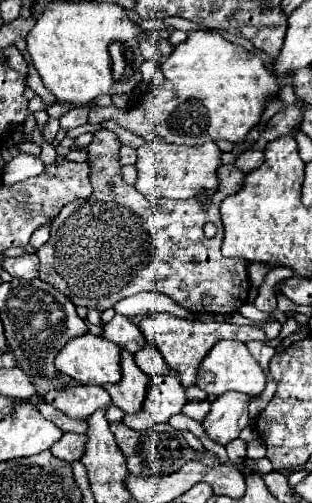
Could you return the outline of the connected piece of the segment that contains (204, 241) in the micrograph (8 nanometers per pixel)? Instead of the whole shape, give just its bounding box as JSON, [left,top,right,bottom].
[37,129,249,313]

